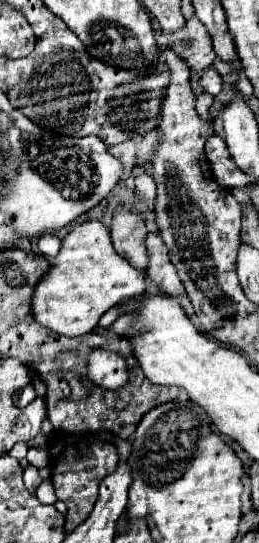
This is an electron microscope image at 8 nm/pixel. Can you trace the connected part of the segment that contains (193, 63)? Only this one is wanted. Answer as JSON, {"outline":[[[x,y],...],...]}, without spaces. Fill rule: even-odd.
{"outline":[[[196,17],[186,19],[184,31],[188,33],[188,39],[190,39],[190,45],[184,49],[186,65],[192,71],[192,75],[198,75],[212,65],[212,61],[216,59],[216,53],[212,49],[212,41],[206,27]]]}

